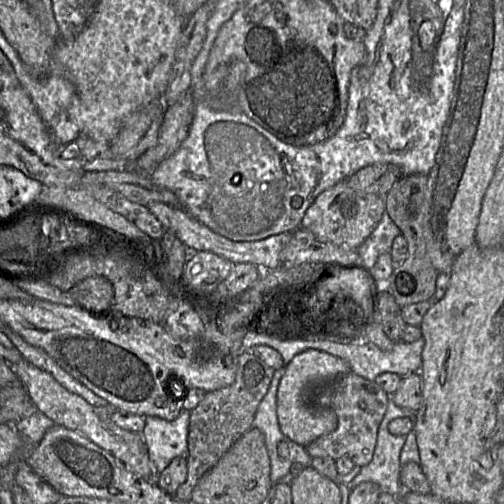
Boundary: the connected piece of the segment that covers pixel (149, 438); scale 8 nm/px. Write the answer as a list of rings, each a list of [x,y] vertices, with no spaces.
[[[182,410],[172,421],[146,417],[141,434],[149,459],[159,474],[175,457],[186,457],[190,413],[191,411]]]

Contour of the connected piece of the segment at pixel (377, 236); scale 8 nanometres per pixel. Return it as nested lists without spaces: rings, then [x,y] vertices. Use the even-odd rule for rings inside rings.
[[[385,211],[369,237],[357,248],[359,266],[370,270],[381,254],[390,252],[393,240],[401,230]]]

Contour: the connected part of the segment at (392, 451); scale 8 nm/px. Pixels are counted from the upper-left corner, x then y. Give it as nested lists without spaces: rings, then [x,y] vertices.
[[[389,395],[387,410],[380,423],[377,434],[377,442],[372,460],[366,466],[361,467],[359,474],[348,483],[351,490],[362,482],[376,483],[381,493],[388,493],[397,497],[403,494],[400,483],[400,453],[406,441],[407,435],[393,435],[389,431],[389,424],[396,418],[412,417],[415,420],[415,412],[398,407],[393,395]]]

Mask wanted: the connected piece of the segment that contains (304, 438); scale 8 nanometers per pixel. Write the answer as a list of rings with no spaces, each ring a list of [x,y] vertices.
[[[308,349],[294,356],[286,365],[277,391],[277,418],[281,432],[291,441],[306,447],[317,438],[334,431],[338,425],[334,410],[313,406],[306,395],[310,388],[322,387],[349,372],[350,366],[345,360],[324,351]]]

